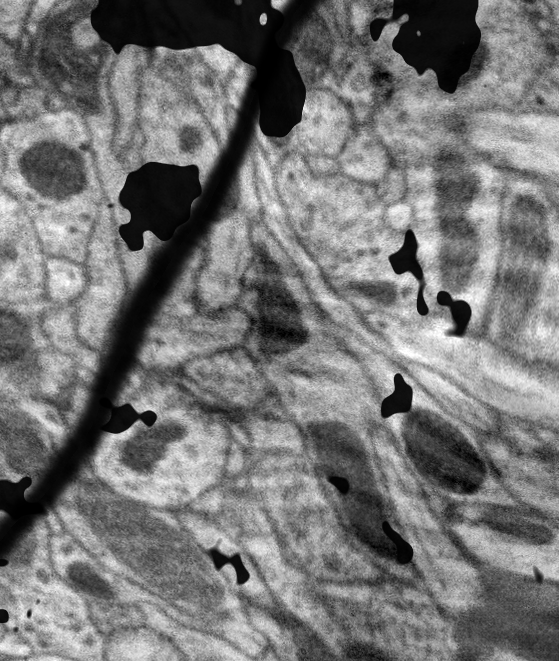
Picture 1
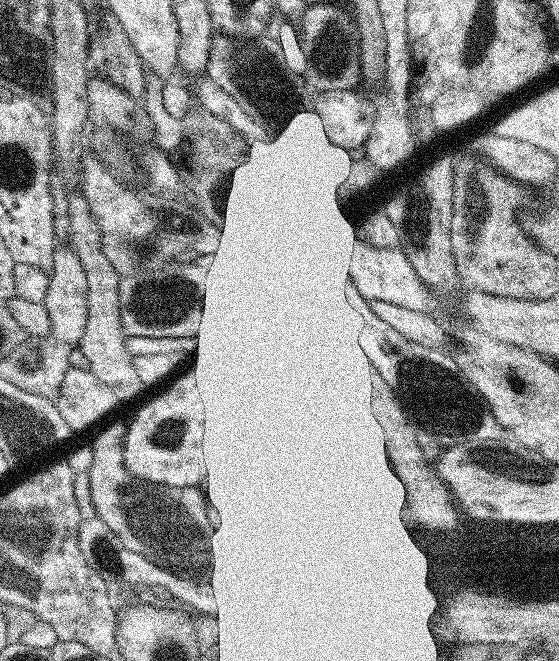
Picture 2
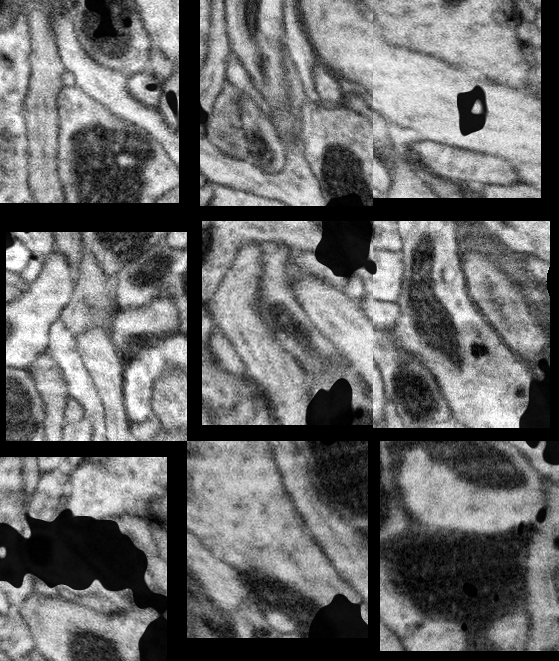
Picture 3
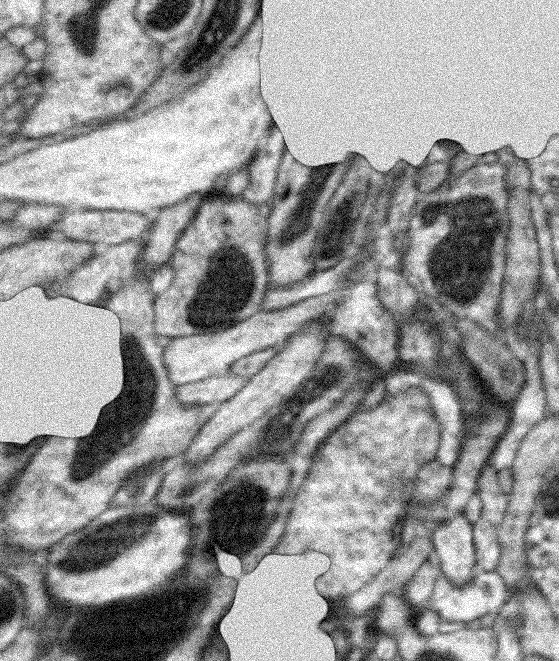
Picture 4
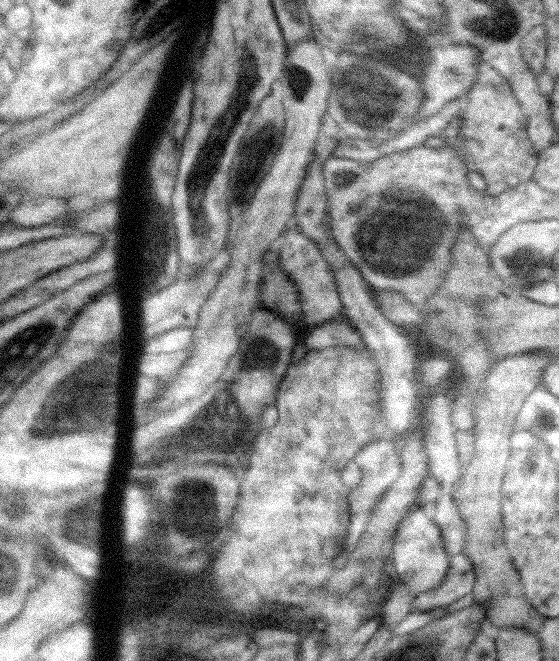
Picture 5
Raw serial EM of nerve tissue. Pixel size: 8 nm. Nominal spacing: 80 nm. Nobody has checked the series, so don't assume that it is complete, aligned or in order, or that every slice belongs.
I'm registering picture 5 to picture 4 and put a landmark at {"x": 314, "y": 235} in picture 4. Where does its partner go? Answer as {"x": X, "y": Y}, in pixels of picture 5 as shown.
{"x": 222, "y": 179}

